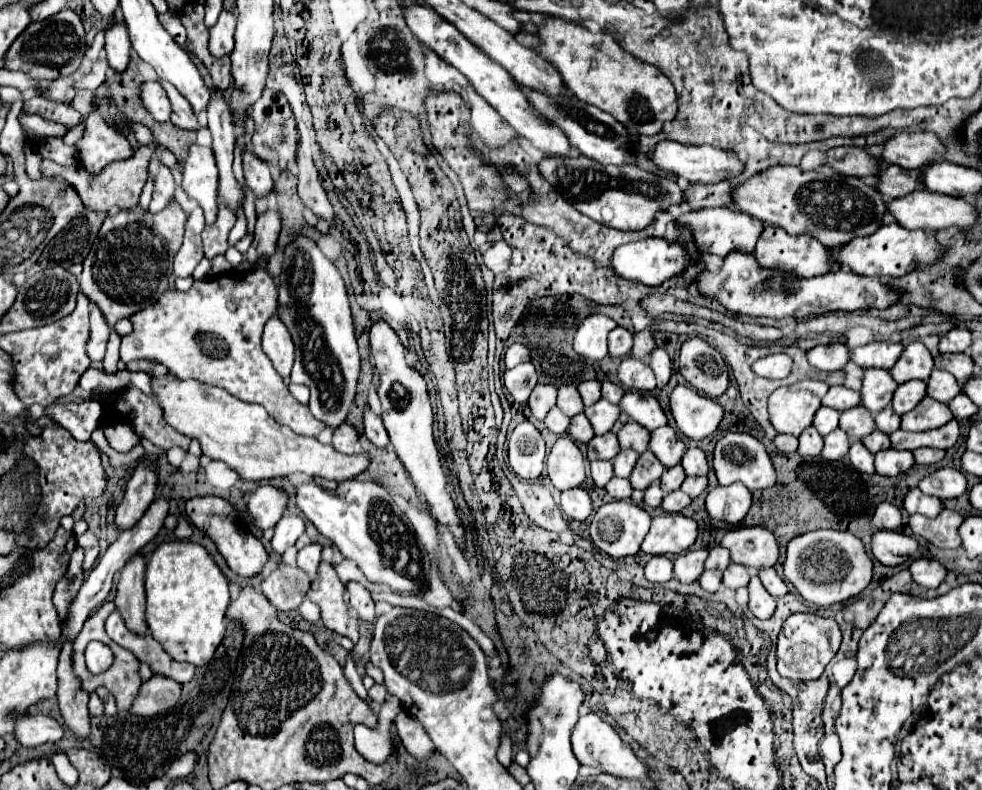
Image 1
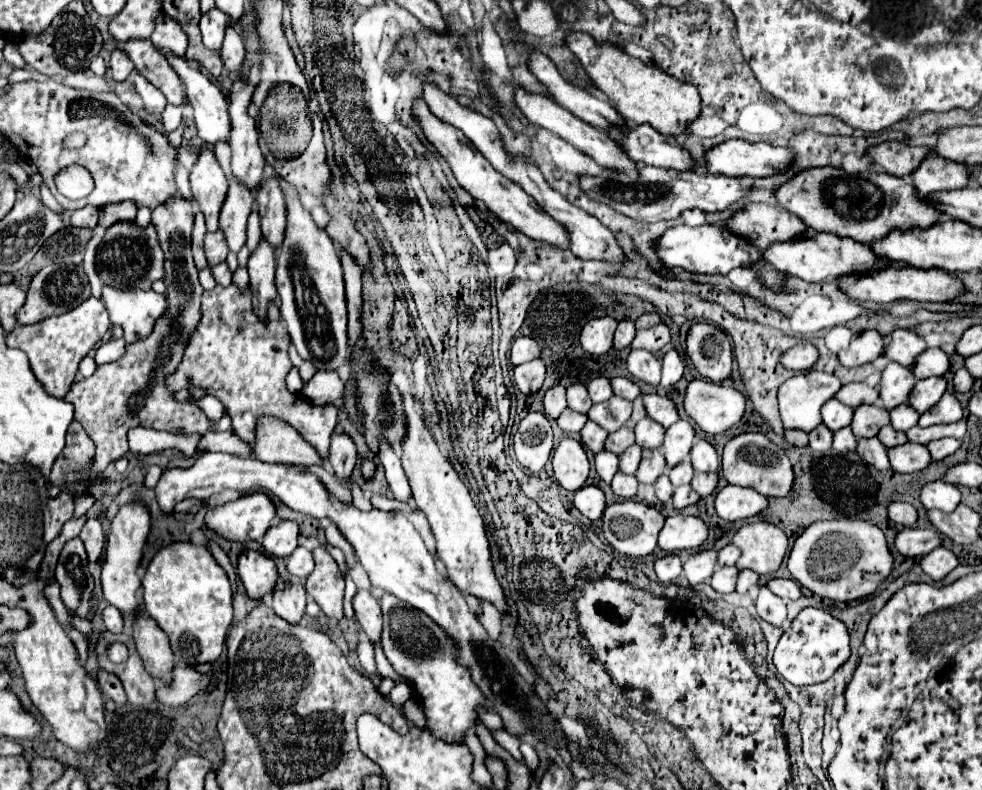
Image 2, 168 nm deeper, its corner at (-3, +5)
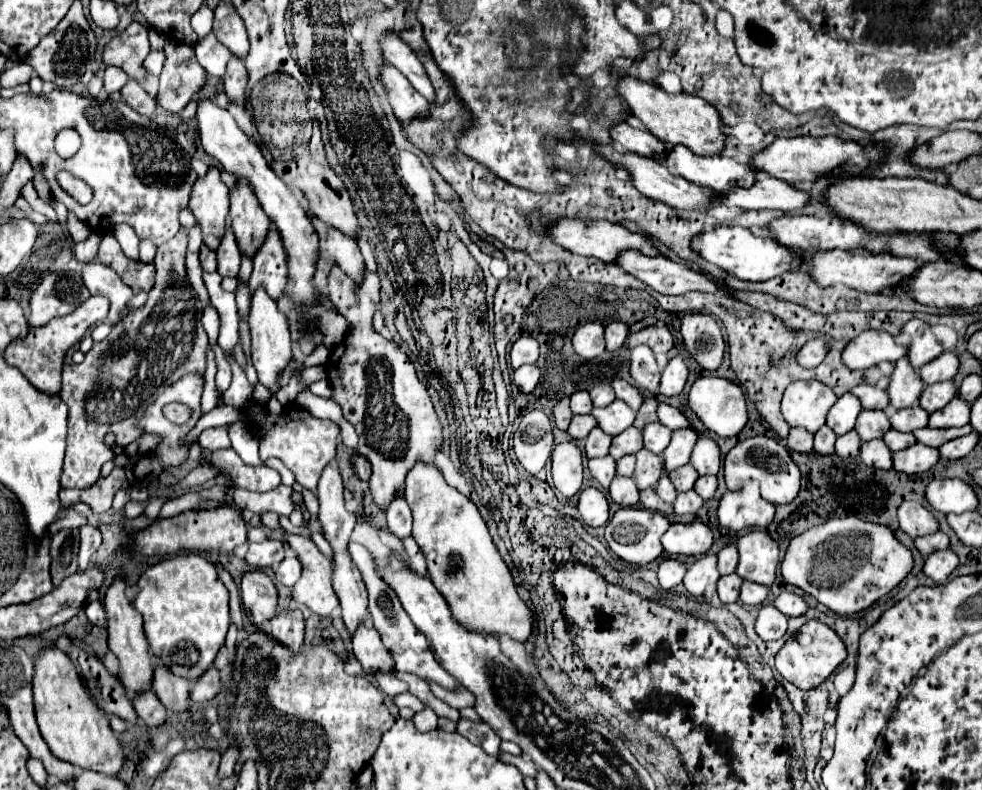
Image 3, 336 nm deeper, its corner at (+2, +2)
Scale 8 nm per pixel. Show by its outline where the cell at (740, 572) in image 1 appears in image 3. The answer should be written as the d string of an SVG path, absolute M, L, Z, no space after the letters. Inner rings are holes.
M745 581L743 587L741 587L741 603L745 605L751 605L751 607L761 607L763 601L767 599L769 595L769 587L763 587L763 585L757 585L757 583L751 583L751 581Z

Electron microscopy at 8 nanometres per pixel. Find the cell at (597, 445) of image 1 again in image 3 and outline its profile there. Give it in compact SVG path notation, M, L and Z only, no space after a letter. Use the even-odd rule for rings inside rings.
M635 427L625 429L623 433L613 437L611 443L611 457L617 461L629 453L639 453L643 449L643 433Z

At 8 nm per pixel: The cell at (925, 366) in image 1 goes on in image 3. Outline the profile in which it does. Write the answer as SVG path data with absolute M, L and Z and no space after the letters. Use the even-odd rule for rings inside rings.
M951 351L939 355L937 359L933 359L931 363L927 363L925 367L921 367L921 379L931 385L931 383L939 383L939 381L951 381L959 371L959 357Z

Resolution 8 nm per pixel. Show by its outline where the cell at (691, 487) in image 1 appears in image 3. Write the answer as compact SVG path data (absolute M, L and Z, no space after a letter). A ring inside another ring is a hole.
M707 475L707 477L699 477L695 483L695 491L703 497L703 499L711 499L717 491L717 477L715 475Z

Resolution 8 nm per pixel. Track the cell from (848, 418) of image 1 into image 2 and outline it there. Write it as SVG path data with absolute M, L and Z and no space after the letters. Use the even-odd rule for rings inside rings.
M868 404L868 406L858 406L854 410L854 416L852 416L852 432L856 438L872 438L878 434L878 430L882 426L886 426L890 422L888 418L888 410L882 408L882 406L876 406L876 404Z

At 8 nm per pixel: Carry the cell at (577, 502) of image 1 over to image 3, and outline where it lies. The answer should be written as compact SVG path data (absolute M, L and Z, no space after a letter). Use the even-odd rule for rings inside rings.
M587 487L585 491L581 491L581 499L579 499L579 513L583 517L583 521L591 527L603 527L609 521L609 503L607 497L595 489L595 487Z

